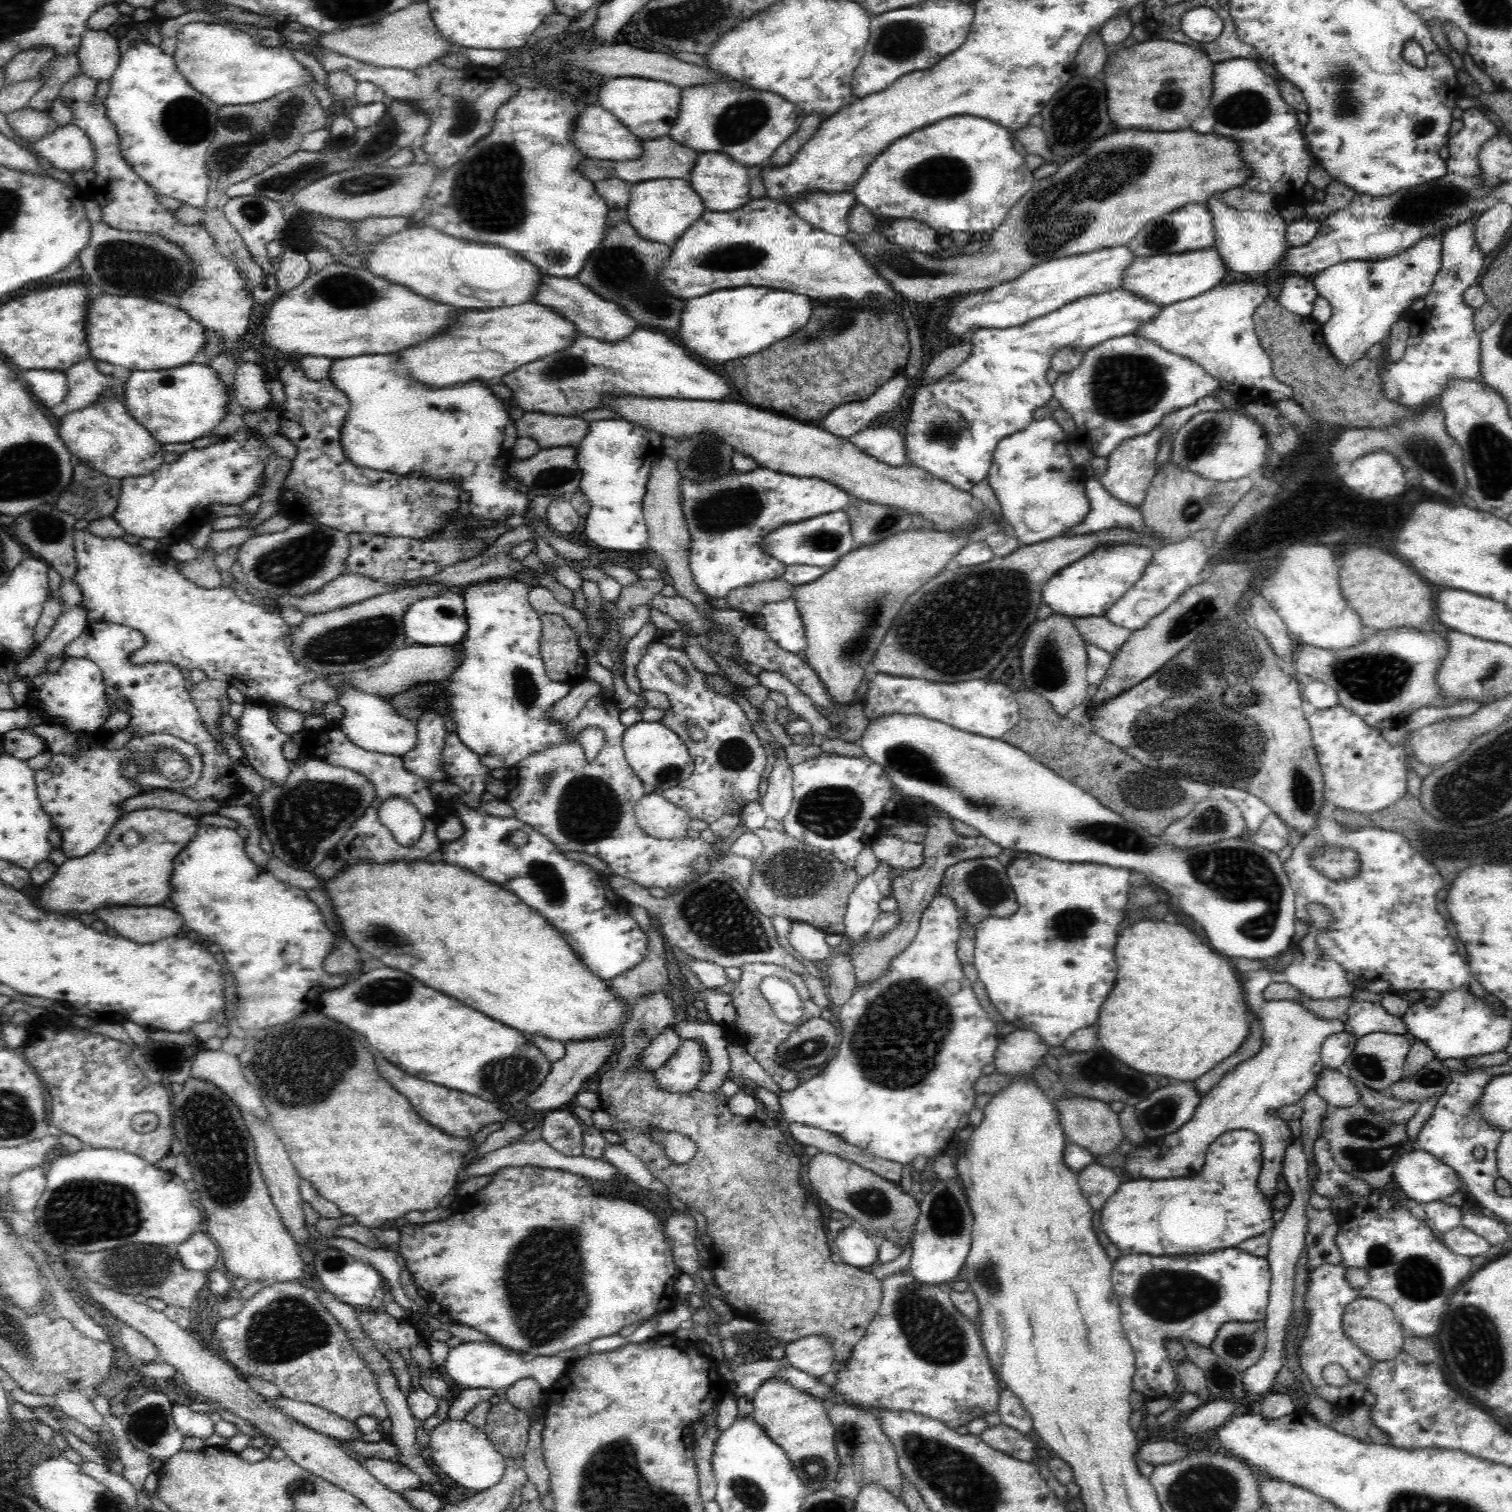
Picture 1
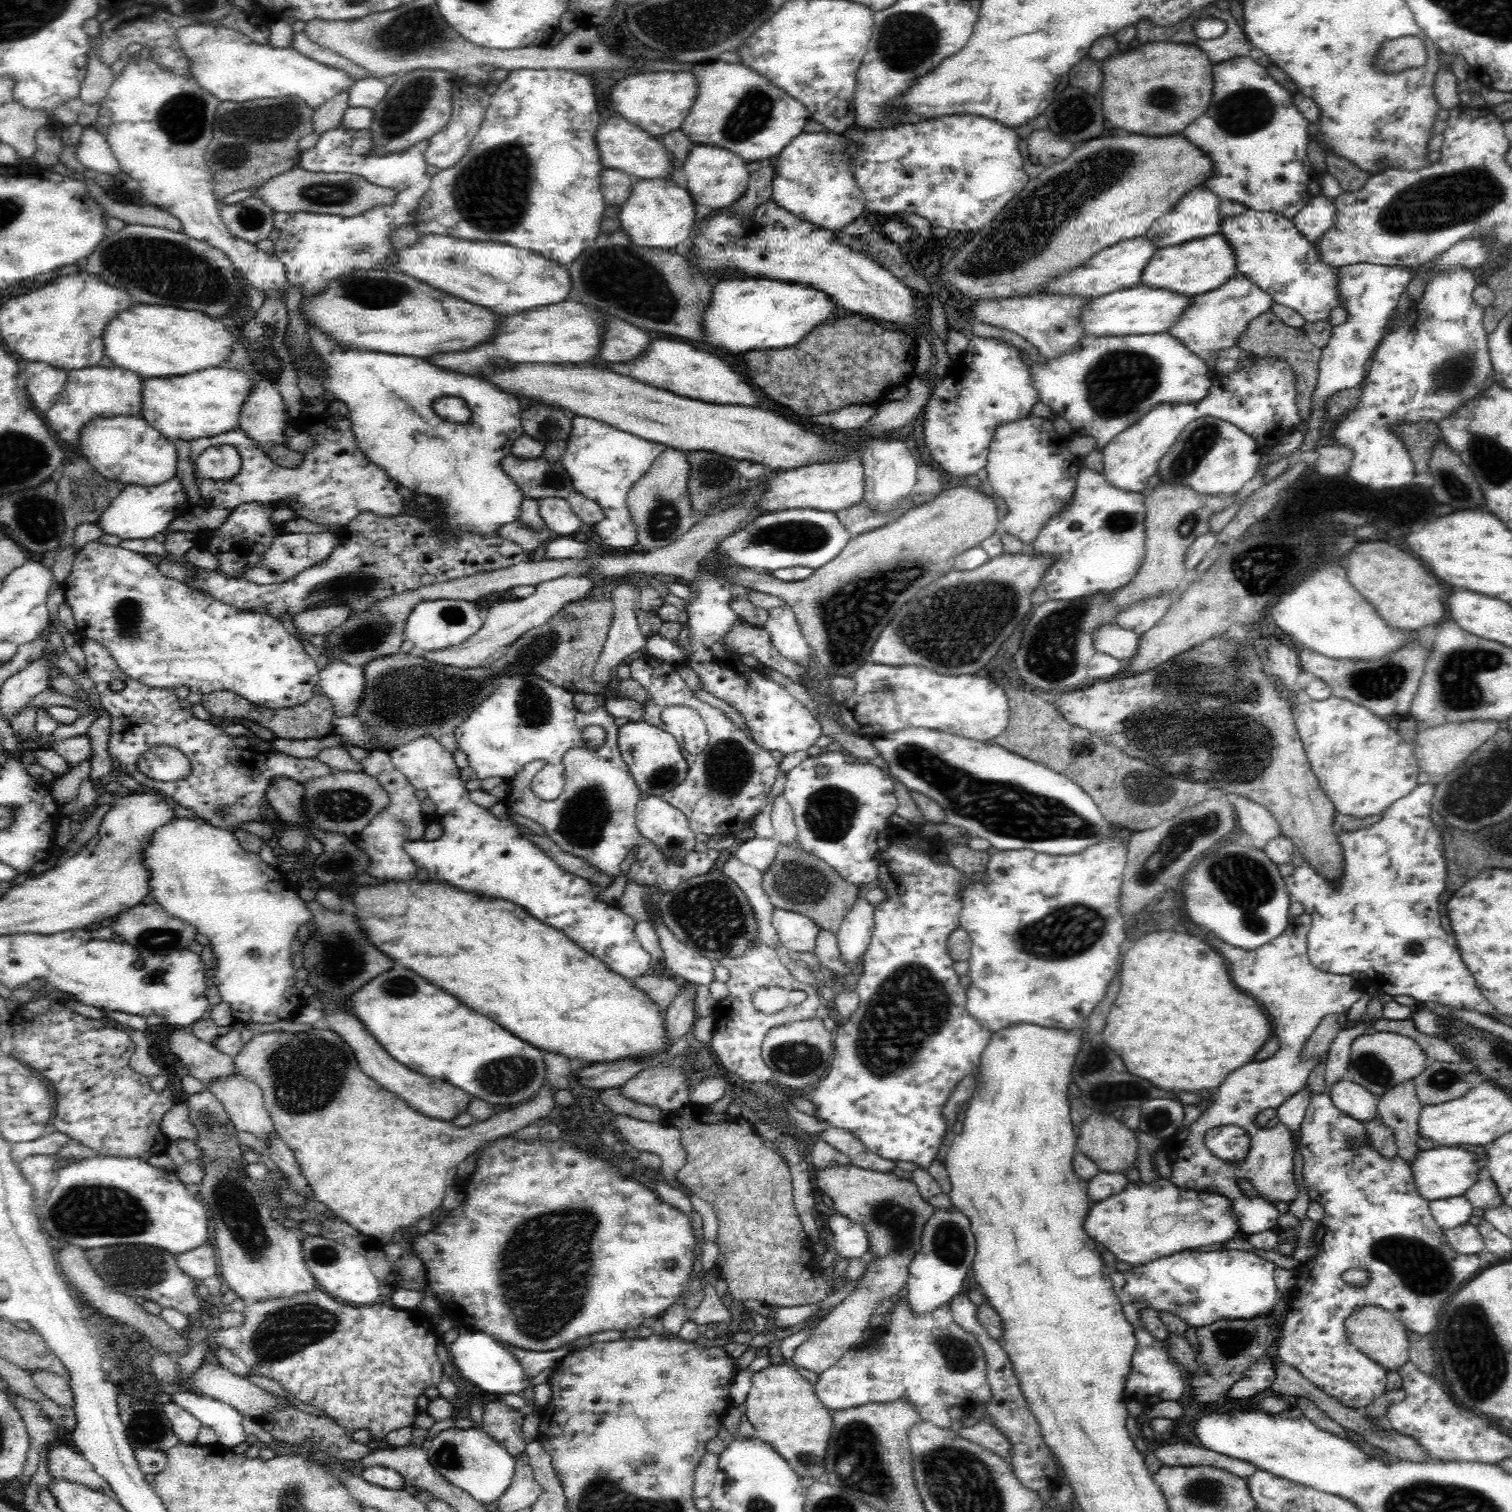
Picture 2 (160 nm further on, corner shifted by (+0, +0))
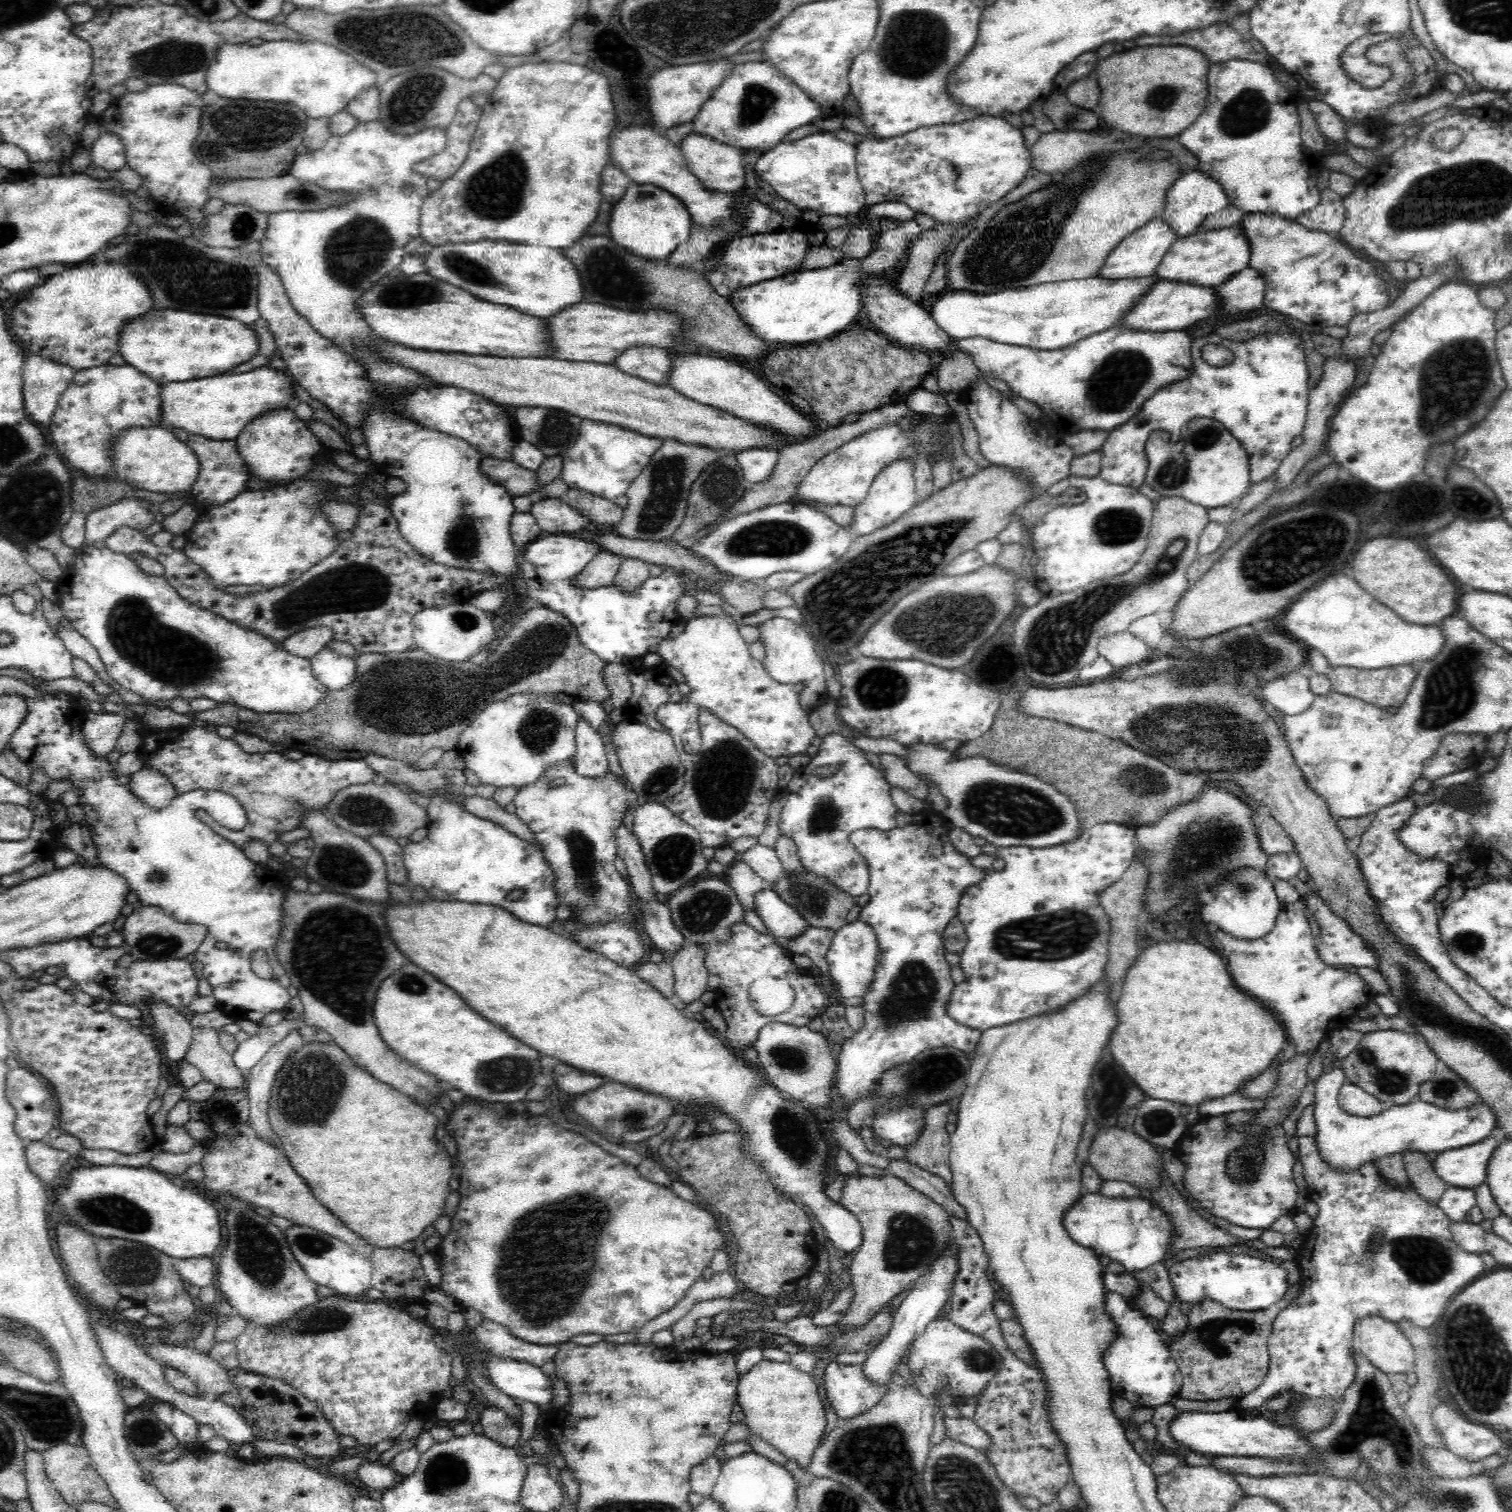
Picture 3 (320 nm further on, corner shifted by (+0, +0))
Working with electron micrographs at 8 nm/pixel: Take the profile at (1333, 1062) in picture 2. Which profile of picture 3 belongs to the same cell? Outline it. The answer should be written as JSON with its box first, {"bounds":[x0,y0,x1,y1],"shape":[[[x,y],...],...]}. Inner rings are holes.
{"bounds":[1312,1067,1496,1173],"shape":[[[1334,1067],[1331,1071],[1324,1073],[1316,1082],[1315,1098],[1312,1104],[1315,1105],[1316,1138],[1315,1145],[1319,1149],[1319,1156],[1327,1162],[1332,1169],[1342,1173],[1351,1173],[1358,1166],[1365,1165],[1366,1162],[1376,1162],[1382,1157],[1398,1156],[1406,1151],[1424,1154],[1454,1150],[1476,1144],[1480,1140],[1486,1139],[1492,1129],[1496,1129],[1495,1113],[1483,1102],[1471,1105],[1468,1109],[1443,1109],[1436,1105],[1424,1101],[1412,1101],[1407,1105],[1394,1105],[1389,1109],[1382,1110],[1370,1118],[1354,1117],[1346,1112],[1339,1103],[1341,1087],[1346,1084],[1345,1072],[1343,1069]]]}

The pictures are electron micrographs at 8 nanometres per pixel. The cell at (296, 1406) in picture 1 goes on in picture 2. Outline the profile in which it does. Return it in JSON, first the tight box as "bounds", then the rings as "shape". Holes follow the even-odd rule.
{"bounds":[186,1355,278,1418],"shape":[[[211,1355],[202,1360],[202,1364],[187,1377],[186,1383],[197,1388],[200,1395],[220,1400],[224,1404],[233,1406],[240,1414],[249,1415],[254,1418],[260,1416],[260,1414],[264,1414],[264,1412],[268,1412],[268,1410],[274,1410],[278,1406],[278,1401],[276,1401],[276,1397],[272,1393],[249,1382],[242,1375],[231,1373],[214,1360]]]}

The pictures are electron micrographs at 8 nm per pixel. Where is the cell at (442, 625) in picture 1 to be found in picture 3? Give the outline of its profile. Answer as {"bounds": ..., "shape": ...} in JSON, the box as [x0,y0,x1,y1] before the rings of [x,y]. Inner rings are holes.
{"bounds":[412,604,496,662],"shape":[[[450,604],[434,606],[418,612],[412,619],[413,639],[418,649],[436,658],[466,662],[476,652],[489,649],[490,643],[496,638],[494,621],[488,614],[466,604]]]}

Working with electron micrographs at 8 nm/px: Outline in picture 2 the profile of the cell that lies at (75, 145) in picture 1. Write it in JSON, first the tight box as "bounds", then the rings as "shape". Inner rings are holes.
{"bounds":[76,130,121,175],"shape":[[[84,130],[76,146],[76,154],[84,168],[111,175],[121,171],[106,137],[96,130]]]}

